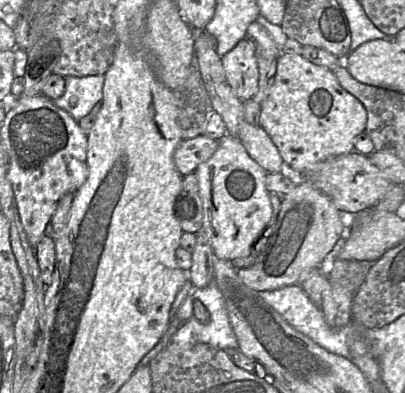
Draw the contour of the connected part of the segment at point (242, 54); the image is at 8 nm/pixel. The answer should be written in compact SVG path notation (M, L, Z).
M242 39L221 57L226 80L241 101L252 99L258 91L259 71L253 41Z

